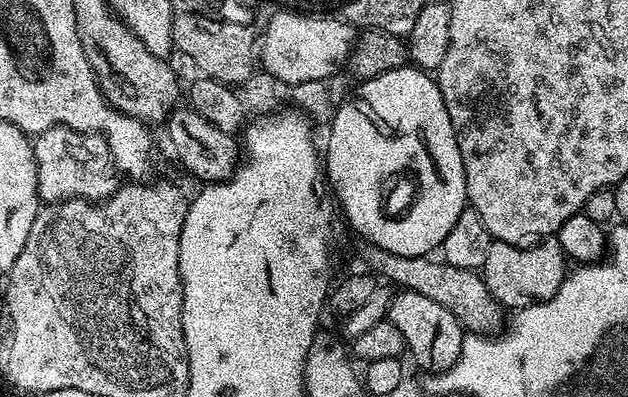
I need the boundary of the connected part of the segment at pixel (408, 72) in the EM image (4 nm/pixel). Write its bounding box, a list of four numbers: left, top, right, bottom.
[323,65,467,257]

